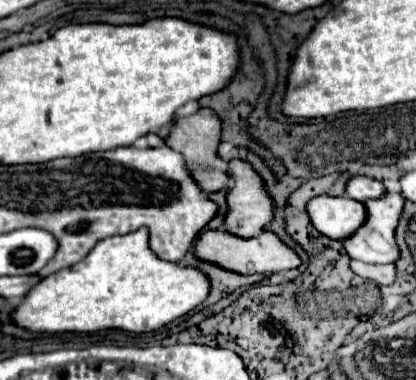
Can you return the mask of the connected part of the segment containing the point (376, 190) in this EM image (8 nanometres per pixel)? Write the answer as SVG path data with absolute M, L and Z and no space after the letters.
M352 176L346 182L346 196L354 198L358 202L368 200L368 198L376 198L376 196L382 196L382 194L384 194L384 186L382 186L382 182L378 182L374 178Z

